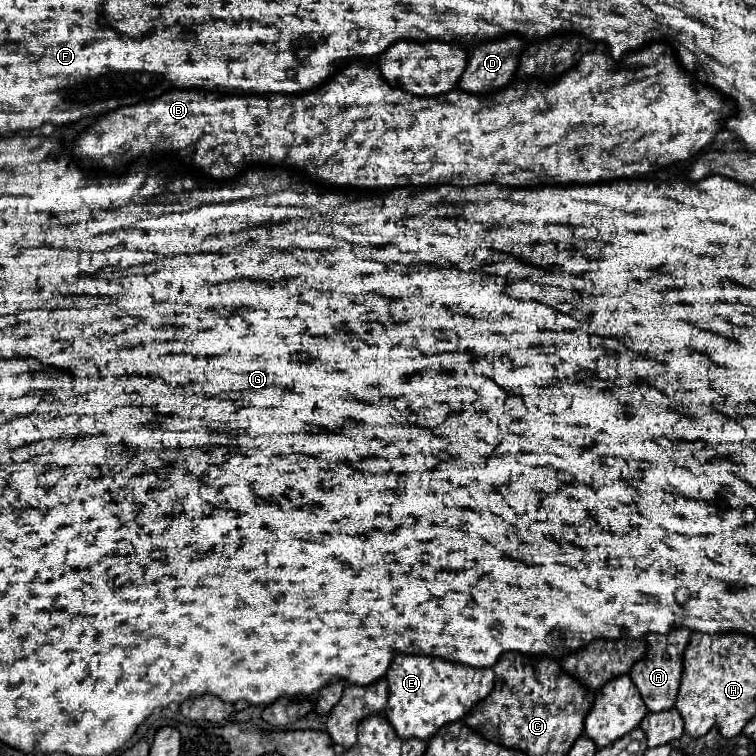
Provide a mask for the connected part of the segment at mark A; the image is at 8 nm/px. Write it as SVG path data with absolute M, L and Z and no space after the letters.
M675 628L669 634L649 634L647 636L647 654L643 660L635 662L629 676L637 684L649 712L661 712L675 706L675 698L679 692L681 672L683 672L683 652L689 644L691 630L689 628Z

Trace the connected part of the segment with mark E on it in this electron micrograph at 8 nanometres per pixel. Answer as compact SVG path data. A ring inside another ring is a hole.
M397 654L387 670L387 682L389 702L385 716L399 738L429 740L441 726L469 714L469 710L493 690L493 669L471 668L431 656Z

